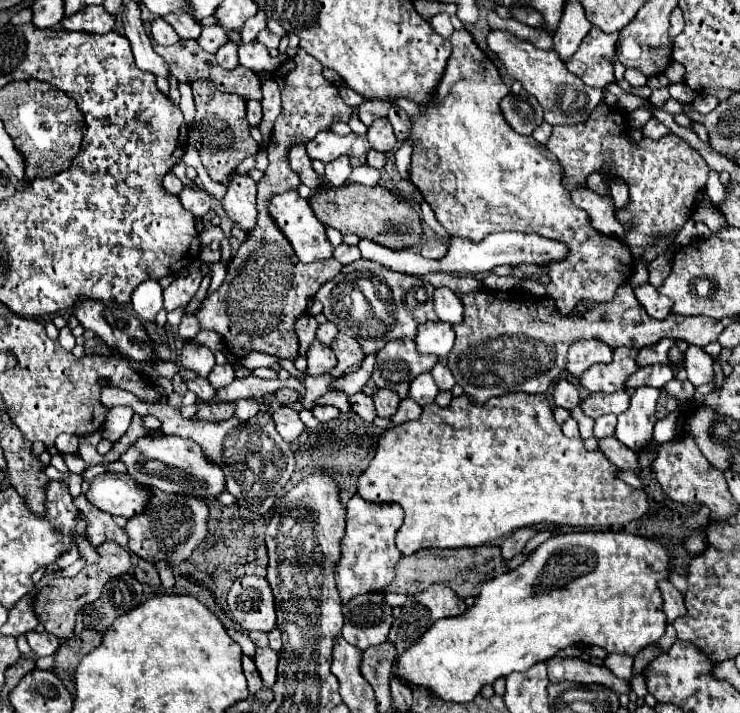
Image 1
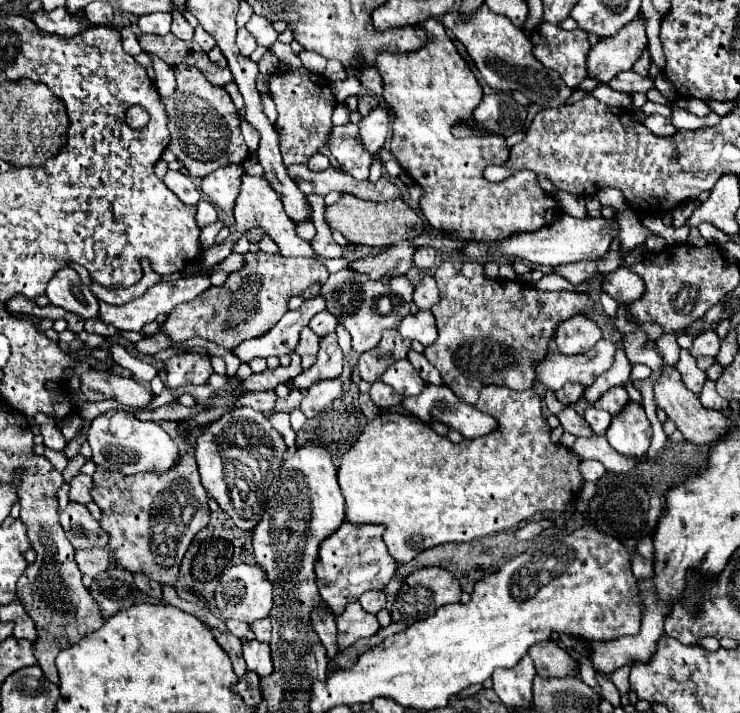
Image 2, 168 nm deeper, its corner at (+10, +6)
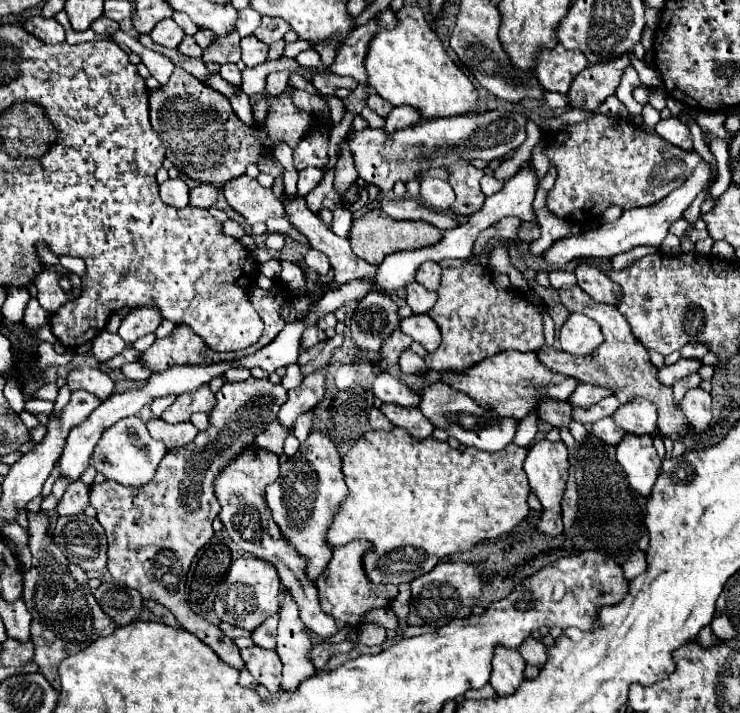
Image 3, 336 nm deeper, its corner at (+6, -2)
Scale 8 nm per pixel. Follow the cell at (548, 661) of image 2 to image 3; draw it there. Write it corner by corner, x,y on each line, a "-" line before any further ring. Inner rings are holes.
528,638
528,642
524,642
524,646
520,646
520,654
528,664
538,666
538,668
542,668
548,660
546,646
536,638

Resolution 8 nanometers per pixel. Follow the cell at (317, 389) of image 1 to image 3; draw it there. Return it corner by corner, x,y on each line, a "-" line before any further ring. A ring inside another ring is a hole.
272,420
262,434
256,436
256,444
264,450
270,450
278,456
284,454
284,440
286,436
292,434
292,428
286,428
280,424
280,420

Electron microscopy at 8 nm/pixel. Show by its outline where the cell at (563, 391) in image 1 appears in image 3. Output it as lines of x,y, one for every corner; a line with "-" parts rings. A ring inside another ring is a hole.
580,384
572,398
570,398
570,404
574,408
588,408
588,406
594,406
596,402
600,402
604,396
610,396
612,392
608,388
602,388
602,386
596,386
596,384

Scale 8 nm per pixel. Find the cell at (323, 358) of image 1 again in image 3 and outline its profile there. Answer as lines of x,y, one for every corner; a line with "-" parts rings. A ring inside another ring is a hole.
314,326
312,330
308,330
308,332
304,332
304,334
302,334
302,350
304,350
304,352
308,352
308,350
310,350
310,348
314,348
316,344
320,344
324,338
326,338
326,334
324,334
320,328
316,328
316,326

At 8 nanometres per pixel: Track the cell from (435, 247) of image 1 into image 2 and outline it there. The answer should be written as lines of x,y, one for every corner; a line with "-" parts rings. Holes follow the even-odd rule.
422,246
416,250
414,254
414,264
420,268
420,270
428,270
434,266
434,248
432,246

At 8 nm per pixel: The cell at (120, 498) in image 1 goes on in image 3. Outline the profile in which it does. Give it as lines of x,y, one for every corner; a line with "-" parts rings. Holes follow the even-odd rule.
76,480
66,488
64,498
60,500
56,512
60,516
74,516
84,512
88,506
90,506
90,486
84,484
82,480

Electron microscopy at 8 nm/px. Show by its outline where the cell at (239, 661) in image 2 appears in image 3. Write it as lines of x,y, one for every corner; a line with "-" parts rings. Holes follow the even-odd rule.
268,378
226,382
218,390
216,406
208,414
210,426
198,432
190,444
168,450
152,482
144,486
122,486
114,480
104,480
102,484
92,484
90,490
90,504
96,508
96,518
106,530
108,570
112,578
136,588
142,598
164,604
182,628
194,632
236,670
244,668
240,648
224,636
218,626
190,610
184,594
186,574
196,552
214,536
212,520
220,512
220,504
212,490
216,474
236,450
248,446
256,438
256,432
264,430
266,422
276,418
284,402
286,390
280,384
272,384

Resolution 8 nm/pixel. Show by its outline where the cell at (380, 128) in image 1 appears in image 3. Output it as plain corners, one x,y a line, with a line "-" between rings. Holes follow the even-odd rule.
398,106
392,108
392,112
386,116
386,124
384,124
384,132
392,134
400,128
408,128
412,124
416,124
420,120
420,114
416,114
416,110
412,110
412,106

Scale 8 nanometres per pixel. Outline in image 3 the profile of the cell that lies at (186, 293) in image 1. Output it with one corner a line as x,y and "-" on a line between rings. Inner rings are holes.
142,306
122,318
118,334
124,342
136,342
140,336
152,334
162,322
162,314
154,306

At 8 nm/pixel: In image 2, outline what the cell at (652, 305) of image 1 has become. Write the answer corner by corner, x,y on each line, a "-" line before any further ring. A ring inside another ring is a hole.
618,268
614,272
608,272
600,284
602,292
612,296
618,304
634,302
644,292
644,282
638,274
630,272
628,268

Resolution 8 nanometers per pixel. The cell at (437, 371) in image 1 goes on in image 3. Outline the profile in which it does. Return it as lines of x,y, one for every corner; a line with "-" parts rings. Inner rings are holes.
408,348
408,350
404,350
404,354
400,356
398,366
400,366
400,370
402,370
404,374
418,376
418,378
428,376
428,370
430,370
430,368
426,366
426,362
424,362
418,354
414,354
410,348

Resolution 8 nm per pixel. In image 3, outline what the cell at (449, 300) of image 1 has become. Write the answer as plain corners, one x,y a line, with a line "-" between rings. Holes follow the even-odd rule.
412,282
412,286
408,286
408,290
406,290
406,302
414,310
414,314
428,312
436,304
436,300
438,300
438,294
426,290
418,282

